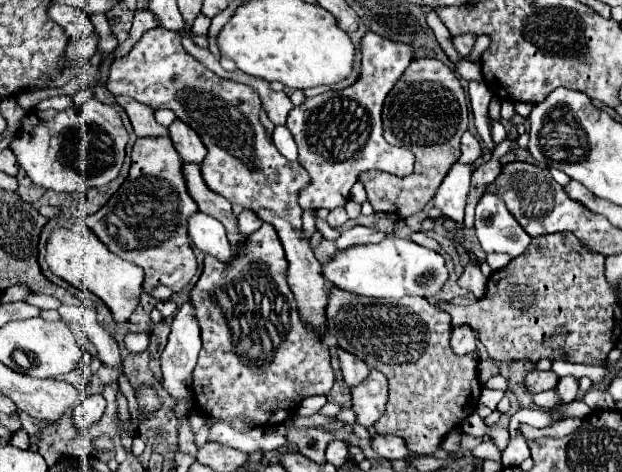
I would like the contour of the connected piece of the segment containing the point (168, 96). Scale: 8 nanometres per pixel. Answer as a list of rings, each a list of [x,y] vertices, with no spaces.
[[[166,28],[148,30],[128,56],[114,60],[106,88],[114,96],[126,94],[152,110],[168,108],[176,114],[176,118],[196,130],[208,148],[208,156],[200,166],[204,182],[210,190],[222,194],[232,204],[250,208],[260,216],[260,220],[276,228],[288,258],[286,276],[298,302],[300,320],[324,338],[324,310],[328,294],[324,290],[324,278],[320,276],[320,262],[316,260],[310,240],[302,230],[302,208],[298,204],[300,190],[310,184],[310,176],[298,162],[288,162],[276,150],[270,134],[258,118],[262,106],[258,92],[246,84],[218,78],[184,50],[178,32]]]

